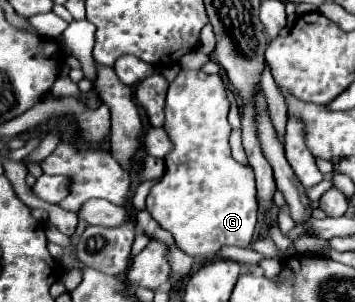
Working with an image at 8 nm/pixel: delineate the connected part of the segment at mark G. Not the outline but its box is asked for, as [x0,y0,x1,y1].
[147,71,257,261]

